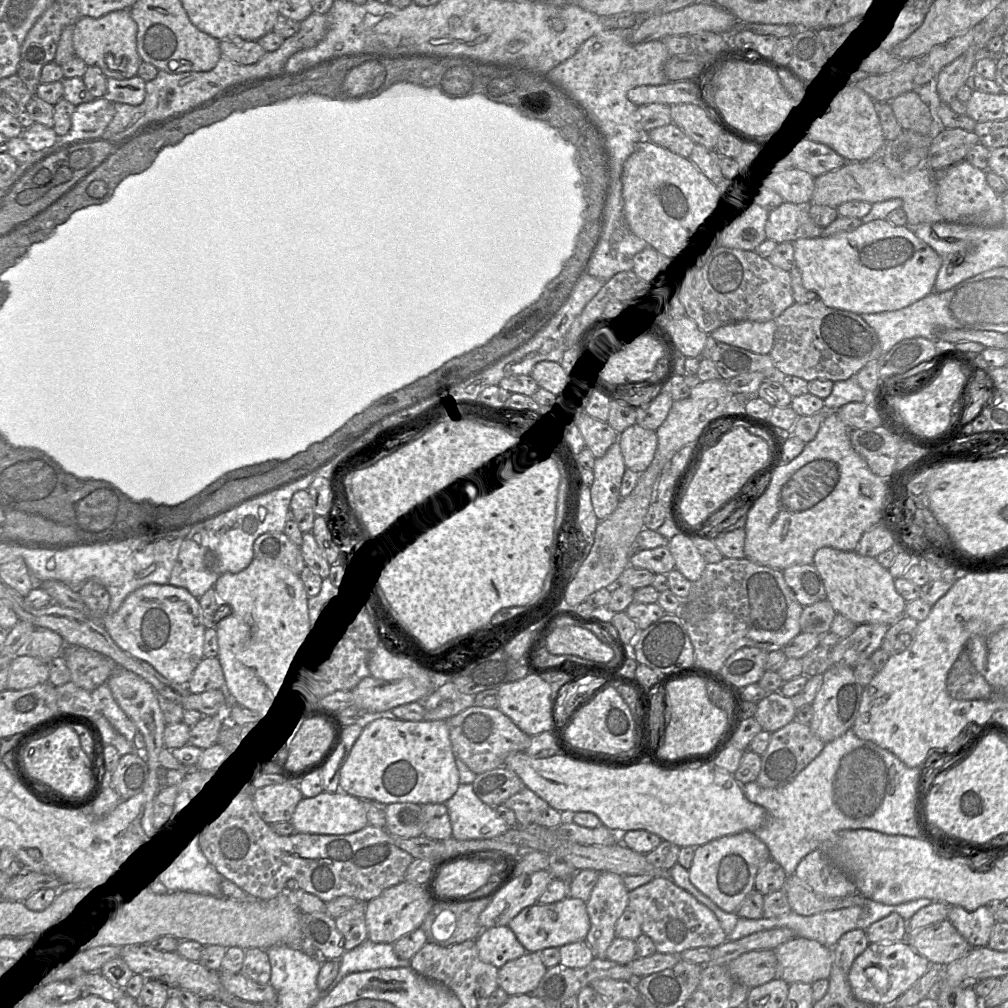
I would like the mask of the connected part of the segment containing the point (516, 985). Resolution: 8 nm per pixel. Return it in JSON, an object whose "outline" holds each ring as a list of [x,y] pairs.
{"outline":[[[527,952],[498,970],[498,984],[509,995],[533,994],[547,967],[537,952]]]}

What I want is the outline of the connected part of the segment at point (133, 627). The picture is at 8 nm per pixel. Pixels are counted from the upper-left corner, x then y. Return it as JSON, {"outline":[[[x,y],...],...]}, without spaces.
{"outline":[[[148,584],[130,593],[121,607],[112,615],[106,614],[101,624],[107,630],[113,641],[126,653],[150,664],[167,680],[187,685],[195,668],[204,658],[203,616],[199,600],[187,589],[170,584]]]}

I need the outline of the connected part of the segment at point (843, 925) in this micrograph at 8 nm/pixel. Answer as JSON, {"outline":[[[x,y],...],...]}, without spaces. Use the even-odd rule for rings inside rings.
{"outline":[[[920,898],[917,900],[901,903],[898,905],[886,905],[871,899],[865,899],[865,903],[860,906],[853,906],[833,911],[821,912],[812,916],[802,916],[792,910],[787,914],[774,917],[774,918],[760,918],[760,919],[747,919],[739,917],[739,920],[728,937],[728,940],[739,940],[751,934],[770,930],[774,928],[788,928],[791,929],[798,938],[806,938],[815,940],[823,946],[833,949],[839,939],[847,932],[855,929],[865,930],[874,922],[885,918],[891,913],[899,914],[905,921],[909,921],[911,917],[918,912],[921,908],[926,907],[933,903],[931,899]]]}

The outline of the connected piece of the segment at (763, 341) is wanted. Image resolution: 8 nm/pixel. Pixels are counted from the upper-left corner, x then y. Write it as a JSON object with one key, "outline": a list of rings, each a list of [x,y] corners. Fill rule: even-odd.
{"outline":[[[742,321],[714,330],[709,336],[718,342],[737,346],[757,354],[769,354],[774,344],[776,321]]]}

